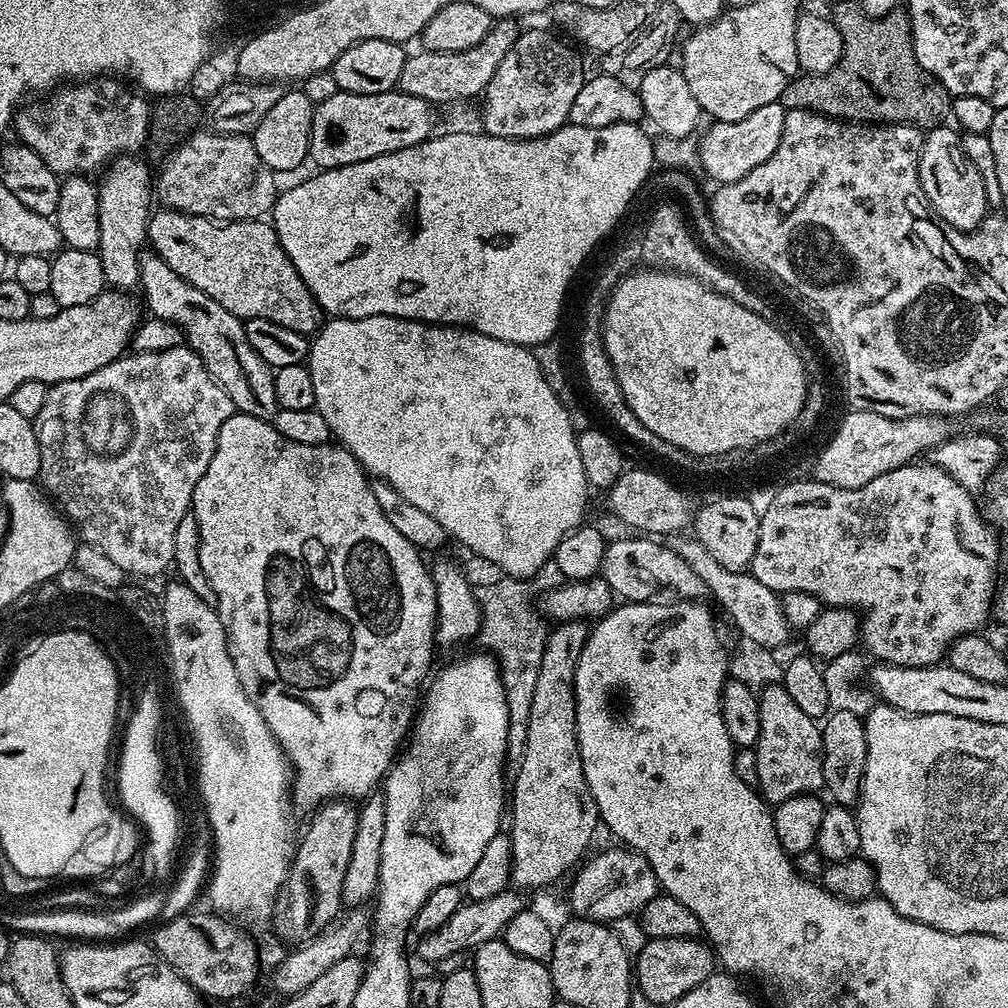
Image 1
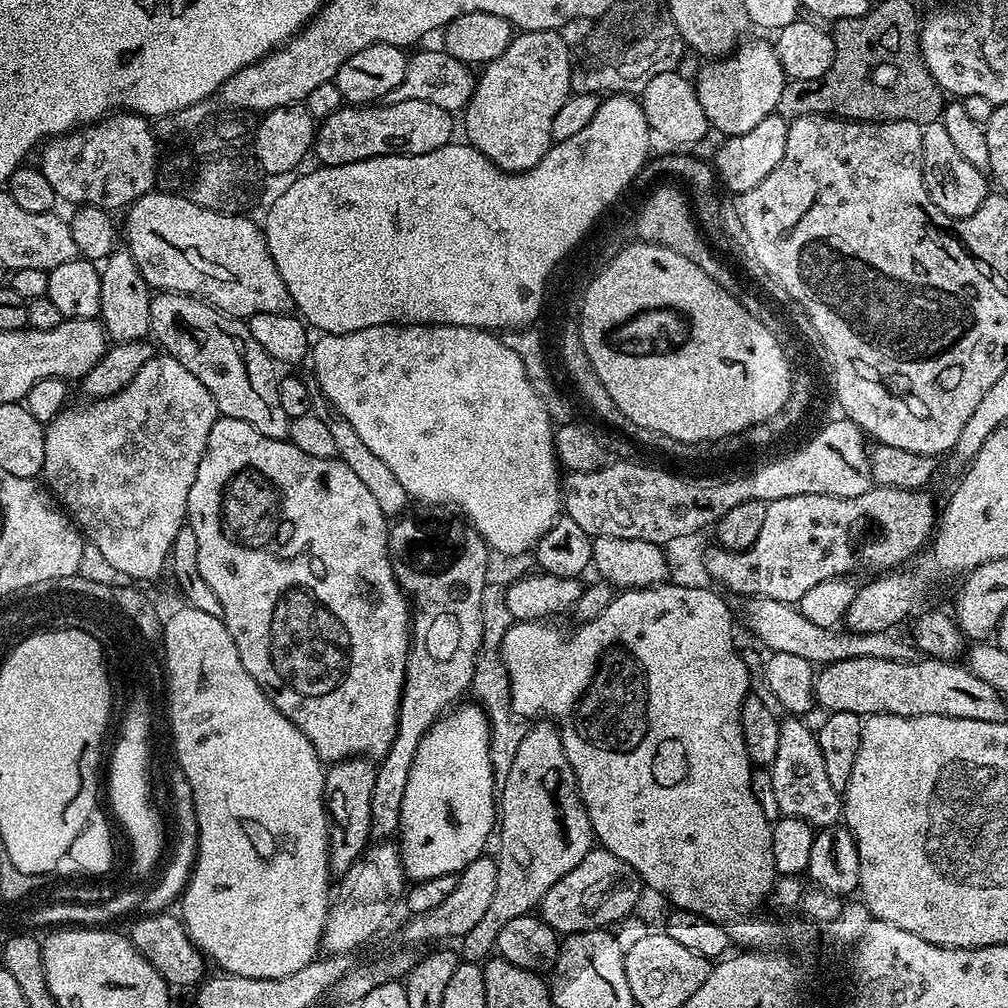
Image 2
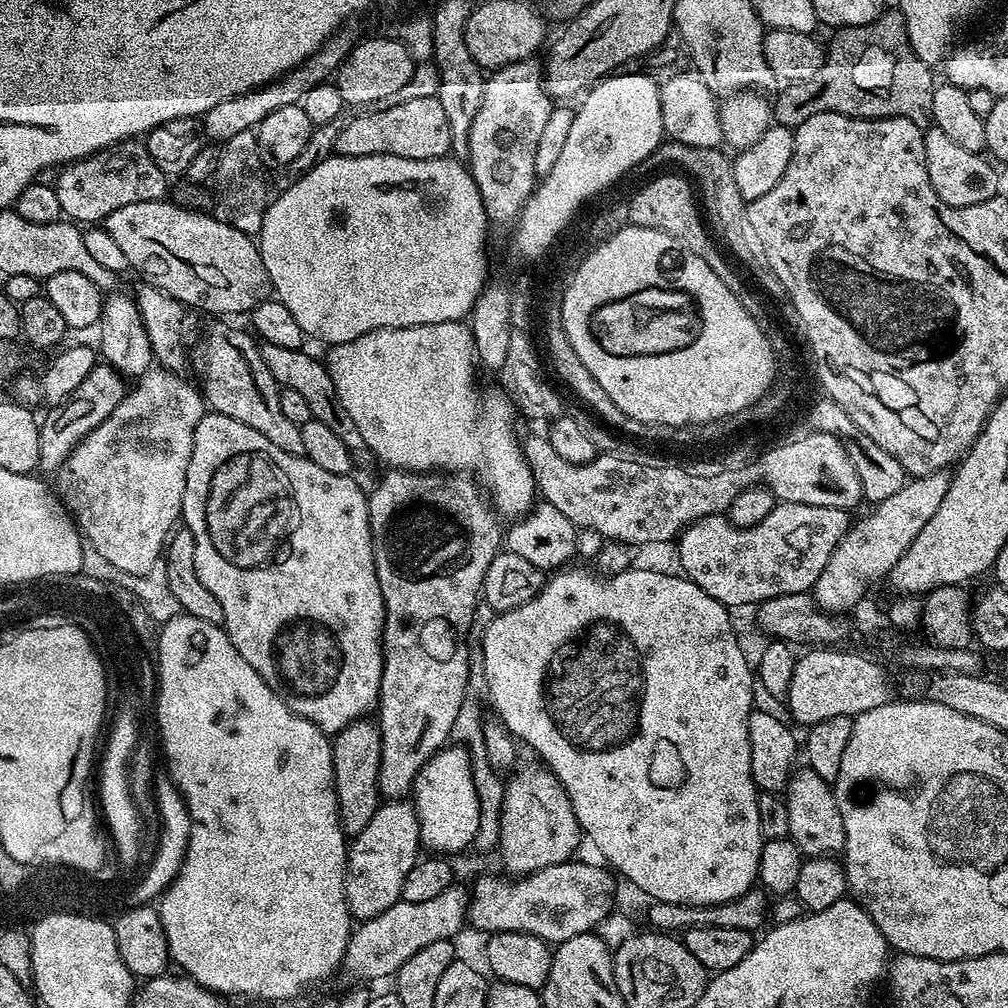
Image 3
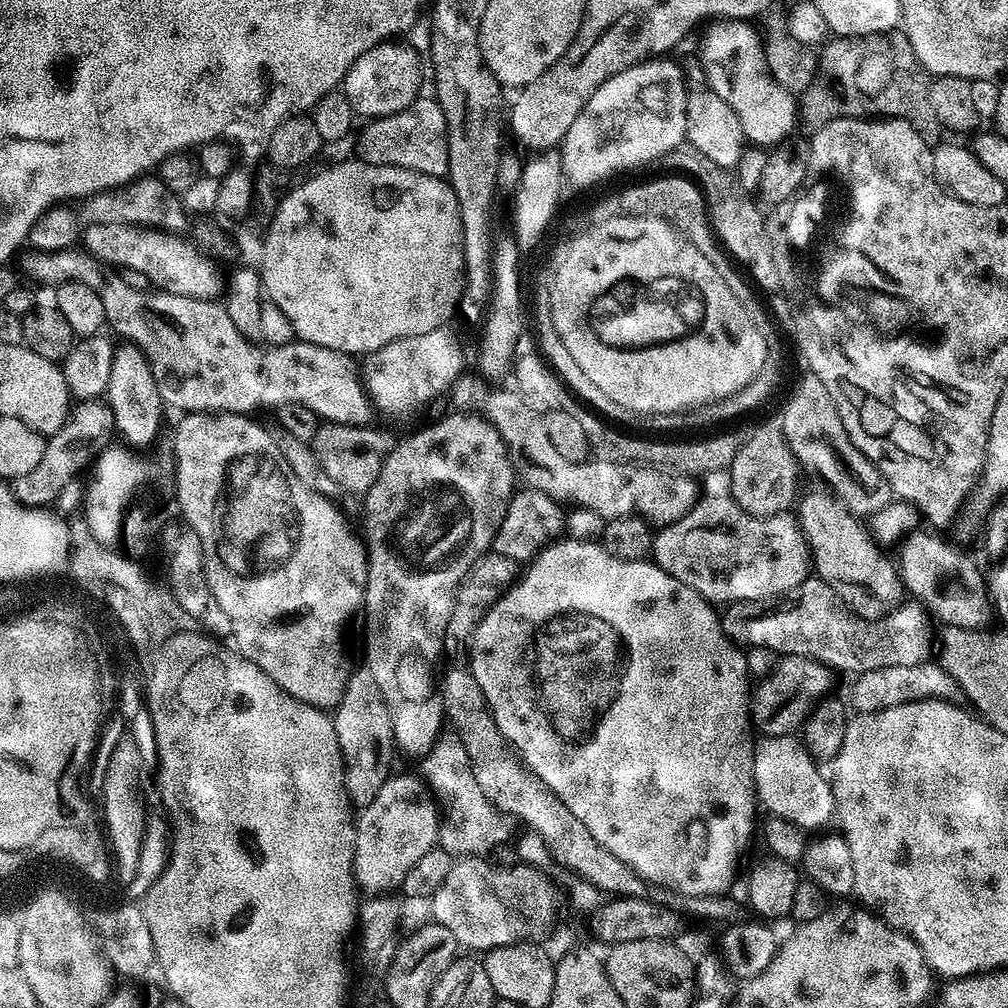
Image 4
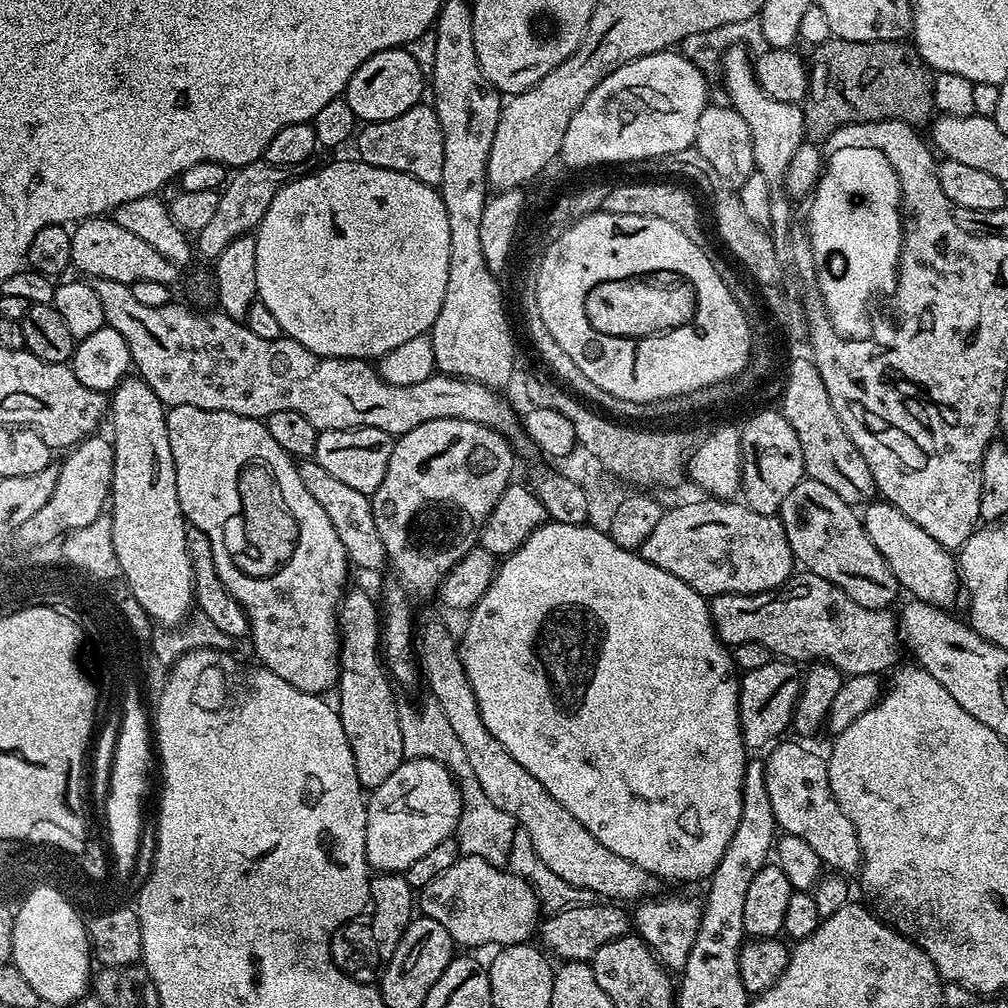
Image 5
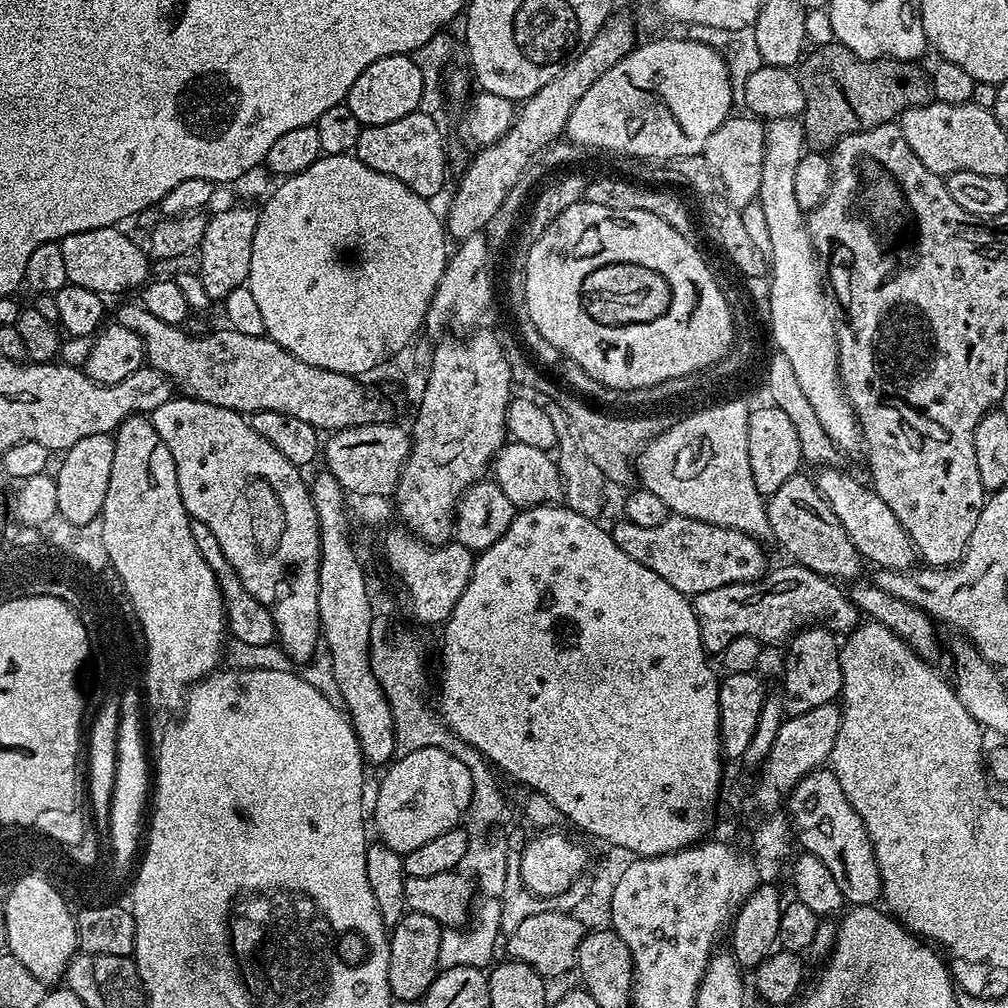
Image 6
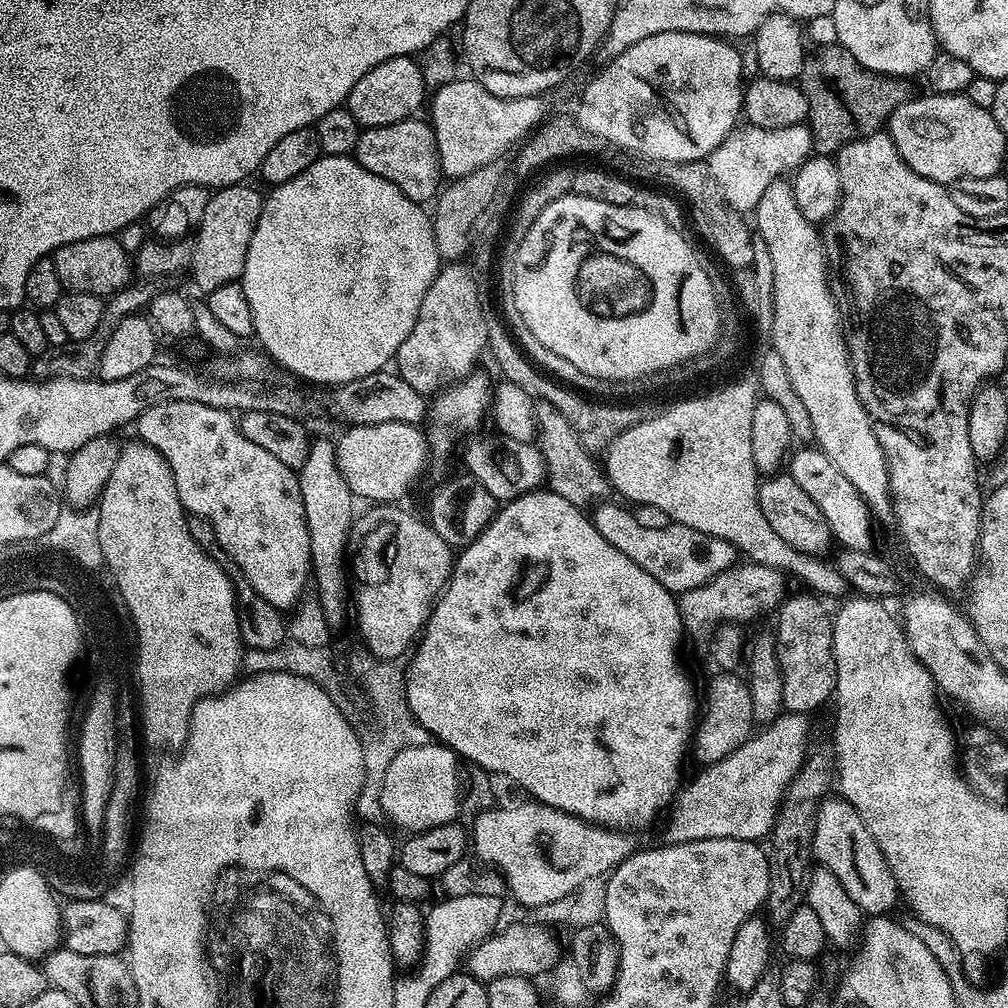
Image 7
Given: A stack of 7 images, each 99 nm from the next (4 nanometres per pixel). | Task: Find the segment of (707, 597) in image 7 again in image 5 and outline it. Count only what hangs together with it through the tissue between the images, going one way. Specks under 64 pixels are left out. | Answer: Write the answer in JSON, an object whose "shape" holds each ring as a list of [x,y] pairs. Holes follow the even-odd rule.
{"shape":[[[813,572],[793,574],[781,588],[769,592],[711,597],[710,607],[716,636],[725,646],[762,642],[773,657],[833,664],[845,677],[887,673],[897,667],[900,648],[902,652],[898,620],[891,611],[858,606],[854,598],[846,598],[838,586]]]}

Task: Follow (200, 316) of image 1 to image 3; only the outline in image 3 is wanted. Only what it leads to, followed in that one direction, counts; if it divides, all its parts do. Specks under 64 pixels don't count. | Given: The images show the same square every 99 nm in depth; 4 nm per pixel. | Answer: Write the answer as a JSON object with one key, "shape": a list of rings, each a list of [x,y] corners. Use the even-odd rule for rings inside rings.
{"shape":[[[212,322],[204,337],[203,332],[199,337],[196,368],[200,371],[199,383],[207,407],[226,418],[234,418],[234,422],[242,422],[242,426],[250,426],[250,430],[258,430],[258,434],[270,438],[270,442],[274,442],[278,450],[286,450],[286,454],[304,455],[300,425],[289,422],[286,414],[282,414],[282,406],[278,406],[281,385],[276,383],[274,374],[266,370],[260,344],[247,331],[244,333],[228,324],[231,323]]]}

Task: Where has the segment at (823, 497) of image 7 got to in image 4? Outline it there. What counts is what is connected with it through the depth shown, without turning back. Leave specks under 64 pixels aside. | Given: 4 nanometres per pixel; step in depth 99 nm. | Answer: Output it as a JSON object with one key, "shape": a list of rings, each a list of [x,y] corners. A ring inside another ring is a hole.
{"shape":[[[917,530],[906,536],[900,547],[898,567],[905,589],[921,604],[927,606],[950,628],[987,629],[994,603],[986,583],[986,576],[964,552],[959,552],[943,540],[943,535]]]}

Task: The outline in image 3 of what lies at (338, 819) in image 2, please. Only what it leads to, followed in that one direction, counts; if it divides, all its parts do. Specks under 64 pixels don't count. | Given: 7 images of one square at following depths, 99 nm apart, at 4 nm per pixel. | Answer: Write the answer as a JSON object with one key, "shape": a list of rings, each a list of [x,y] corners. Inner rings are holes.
{"shape":[[[371,719],[356,720],[341,732],[335,733],[332,740],[332,765],[336,783],[336,805],[340,811],[340,825],[345,833],[354,838],[374,818],[380,808],[382,797],[378,790],[378,766],[382,758],[380,730]]]}

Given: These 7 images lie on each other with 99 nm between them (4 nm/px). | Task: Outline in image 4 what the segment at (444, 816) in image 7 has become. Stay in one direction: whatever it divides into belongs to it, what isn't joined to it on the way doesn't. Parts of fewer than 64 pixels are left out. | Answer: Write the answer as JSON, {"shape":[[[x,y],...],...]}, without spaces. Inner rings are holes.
{"shape":[[[393,774],[388,777],[382,790],[374,794],[374,802],[359,809],[354,820],[356,837],[352,875],[361,893],[395,893],[403,885],[406,873],[414,867],[414,862],[437,847],[442,825],[436,817],[435,802],[423,779]]]}

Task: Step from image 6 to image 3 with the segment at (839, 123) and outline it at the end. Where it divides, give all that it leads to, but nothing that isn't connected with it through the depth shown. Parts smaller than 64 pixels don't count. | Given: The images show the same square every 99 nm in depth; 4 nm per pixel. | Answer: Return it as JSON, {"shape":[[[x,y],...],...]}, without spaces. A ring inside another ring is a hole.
{"shape":[[[885,10],[874,22],[839,29],[833,36],[836,37],[832,41],[827,41],[824,61],[818,74],[814,74],[814,78],[784,84],[775,93],[775,95],[777,94],[776,100],[774,96],[772,104],[772,119],[775,123],[794,130],[802,122],[814,118],[814,114],[826,114],[827,112],[854,116],[858,120],[885,120],[891,116],[897,116],[921,126],[927,125],[931,121],[933,69],[924,64],[922,58],[918,58],[918,54],[914,54],[914,50],[910,46],[906,22],[900,11]]]}

